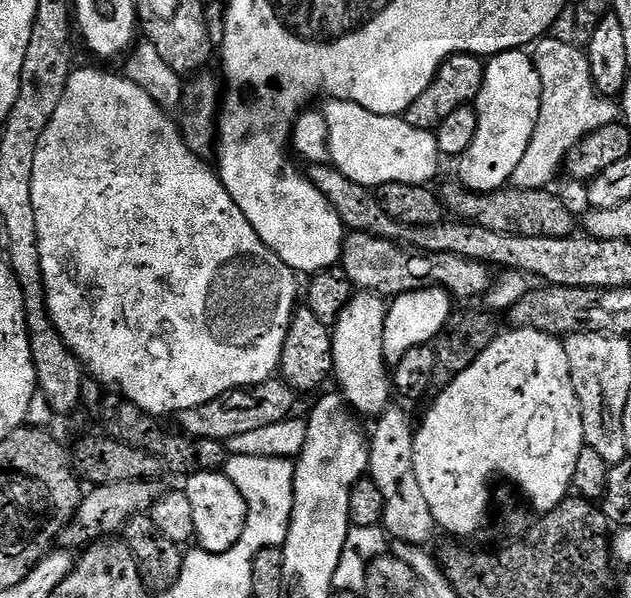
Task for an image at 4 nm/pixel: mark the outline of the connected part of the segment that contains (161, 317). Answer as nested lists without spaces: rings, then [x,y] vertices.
[[[83,67],[80,71],[79,68],[72,70],[69,85],[65,85],[65,97],[61,97],[61,105],[57,105],[57,113],[53,113],[53,121],[49,121],[49,125],[37,145],[37,157],[33,161],[33,213],[37,213],[37,241],[41,249],[41,273],[45,281],[47,308],[53,317],[53,325],[57,325],[61,337],[89,372],[90,378],[92,375],[93,378],[100,379],[103,383],[108,383],[111,389],[114,389],[123,398],[128,399],[130,403],[156,417],[171,414],[171,416],[174,416],[185,409],[193,409],[193,405],[205,405],[205,401],[213,401],[227,391],[236,391],[238,387],[252,387],[272,378],[279,370],[281,349],[285,345],[285,337],[291,324],[291,318],[295,316],[297,306],[295,298],[298,295],[300,298],[301,295],[301,283],[299,287],[298,281],[295,280],[298,279],[296,272],[292,271],[289,265],[285,265],[285,261],[281,261],[281,257],[277,257],[277,253],[273,253],[273,249],[269,249],[265,245],[265,241],[261,241],[261,237],[257,237],[253,225],[249,225],[245,213],[241,213],[241,209],[237,209],[237,201],[233,201],[233,197],[229,197],[229,193],[225,189],[223,182],[220,181],[218,174],[212,168],[210,171],[207,168],[208,164],[204,160],[198,159],[183,144],[183,135],[179,131],[178,122],[172,116],[170,119],[167,115],[170,114],[164,107],[157,105],[157,101],[153,101],[153,97],[149,97],[149,93],[145,89],[141,89],[141,85],[127,78],[126,74],[119,73],[119,75],[114,75],[111,71],[98,71],[95,67]]]

